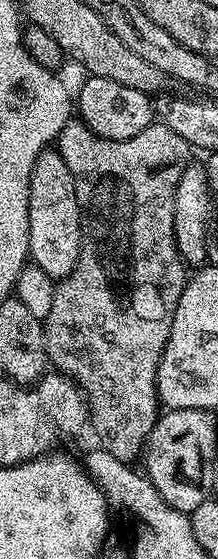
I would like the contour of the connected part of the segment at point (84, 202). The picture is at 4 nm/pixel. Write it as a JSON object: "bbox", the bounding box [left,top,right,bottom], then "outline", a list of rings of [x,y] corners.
{"bbox":[43,121,193,464],"outline":[[[72,121],[61,129],[57,140],[57,150],[59,156],[65,161],[65,165],[69,165],[69,173],[75,176],[75,196],[81,221],[81,237],[79,238],[81,249],[75,268],[67,274],[67,278],[56,282],[53,305],[50,306],[49,313],[43,319],[47,361],[56,372],[64,373],[82,388],[87,400],[89,427],[90,430],[95,430],[95,435],[99,438],[98,446],[104,451],[113,453],[113,457],[130,464],[142,456],[147,437],[161,414],[161,404],[157,393],[157,365],[161,361],[165,341],[169,341],[171,336],[171,318],[175,312],[175,306],[189,278],[188,268],[177,253],[175,244],[173,193],[177,193],[177,181],[181,181],[181,173],[187,168],[188,163],[192,162],[193,148],[189,143],[186,147],[127,147],[127,140],[103,139],[97,133],[90,131],[82,121]]]}

